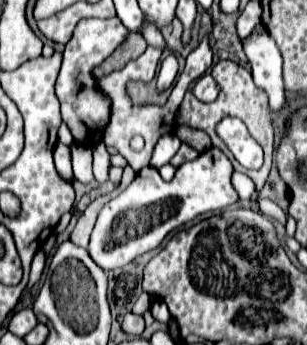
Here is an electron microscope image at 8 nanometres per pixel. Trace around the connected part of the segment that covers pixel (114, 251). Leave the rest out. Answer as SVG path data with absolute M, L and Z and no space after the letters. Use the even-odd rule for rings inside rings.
M217 147L203 151L195 161L183 163L177 169L175 179L169 183L161 179L155 167L143 167L133 183L101 209L91 233L91 243L87 249L89 255L105 271L131 263L135 257L159 247L173 229L185 225L197 215L237 203L239 195L231 185L231 175L233 165Z

